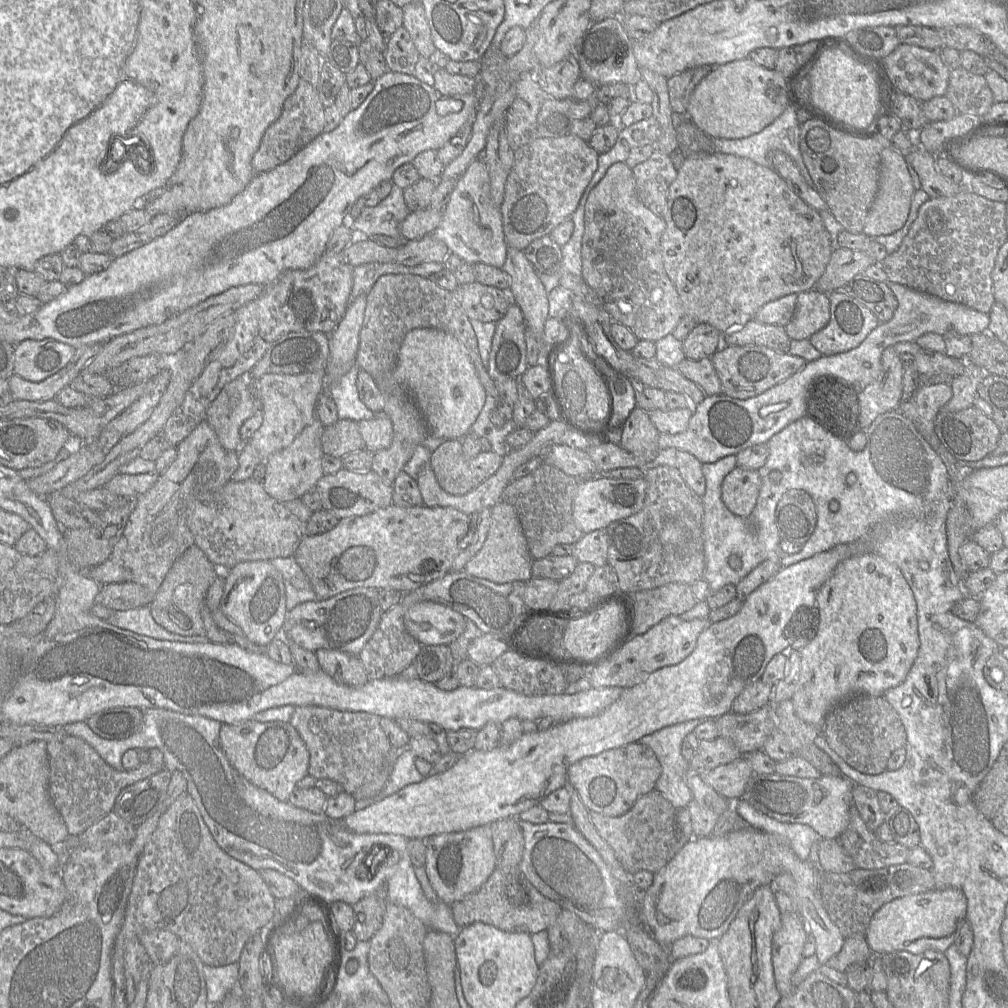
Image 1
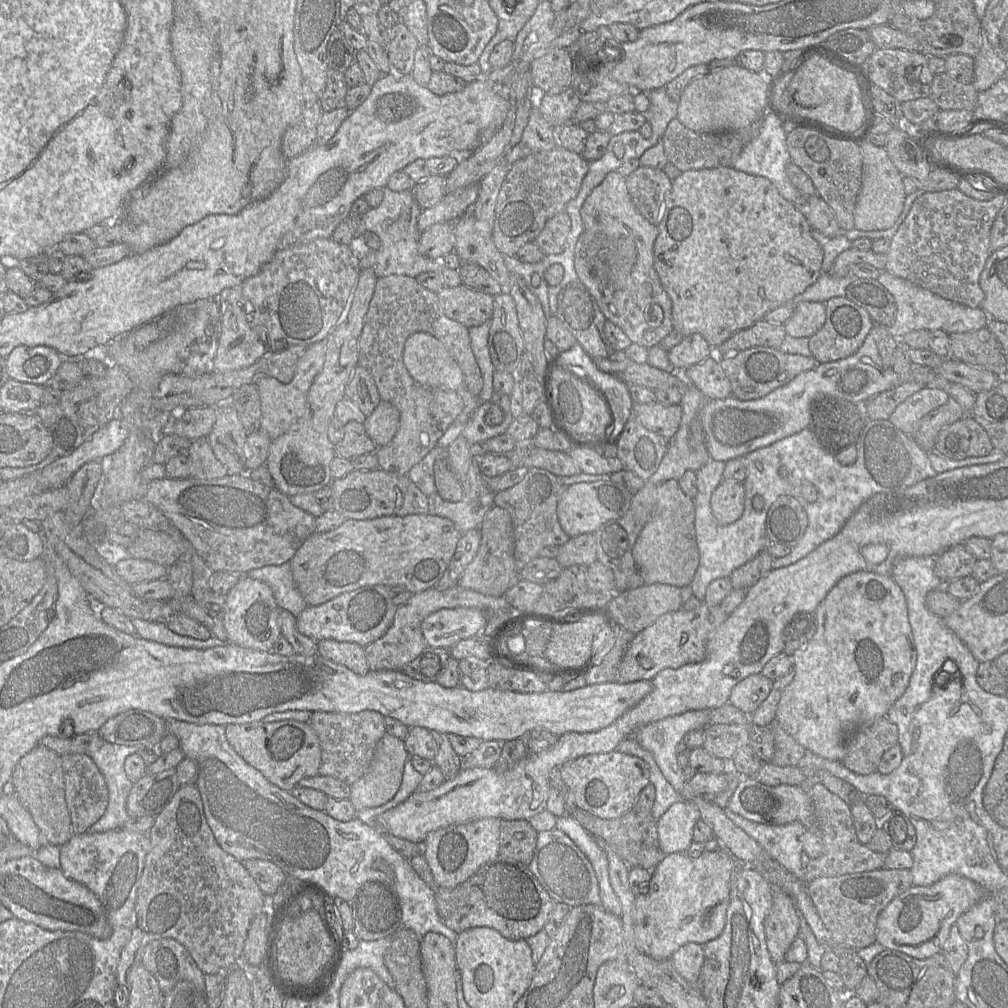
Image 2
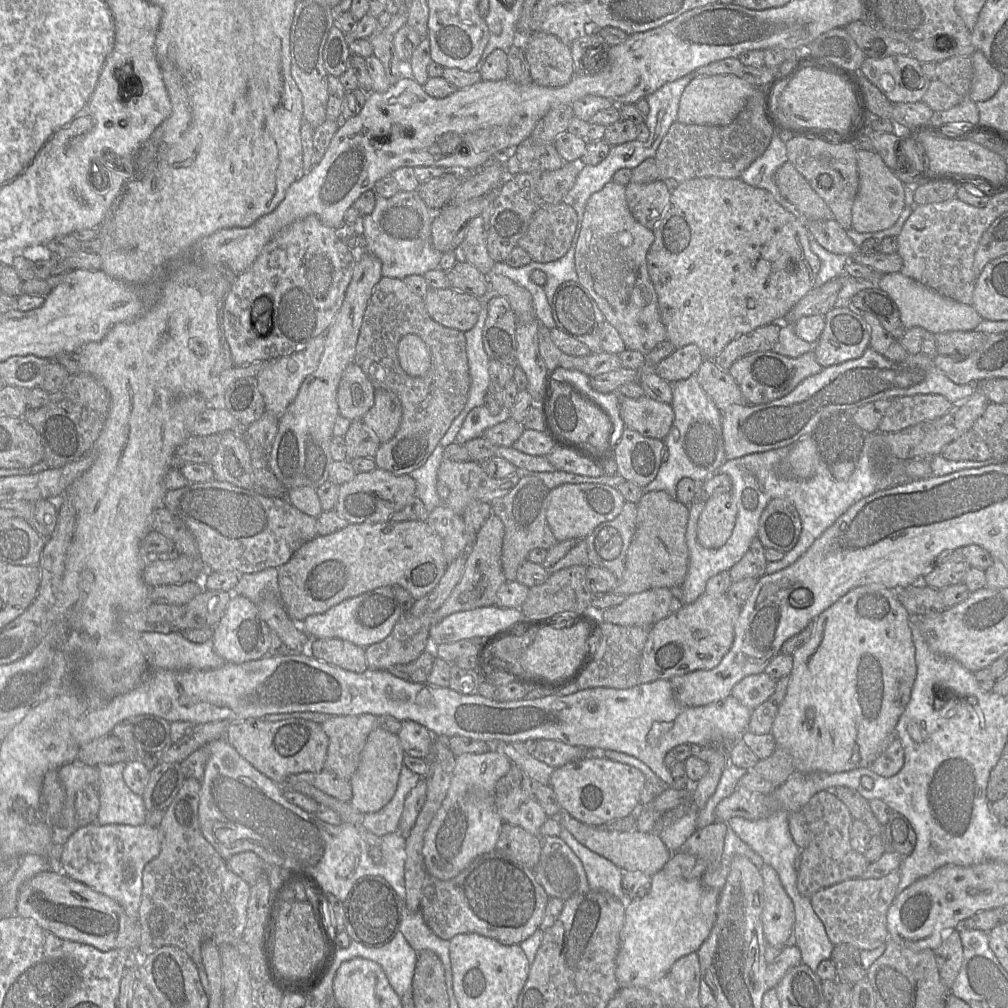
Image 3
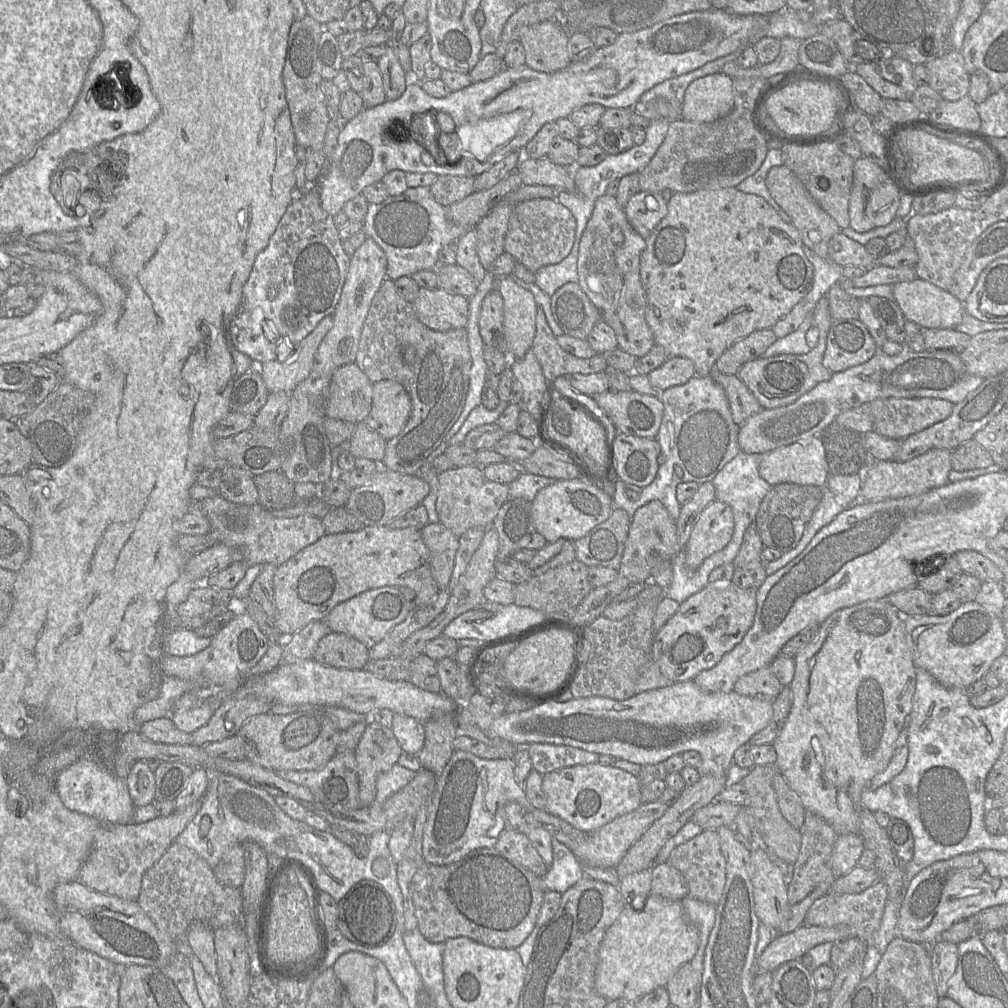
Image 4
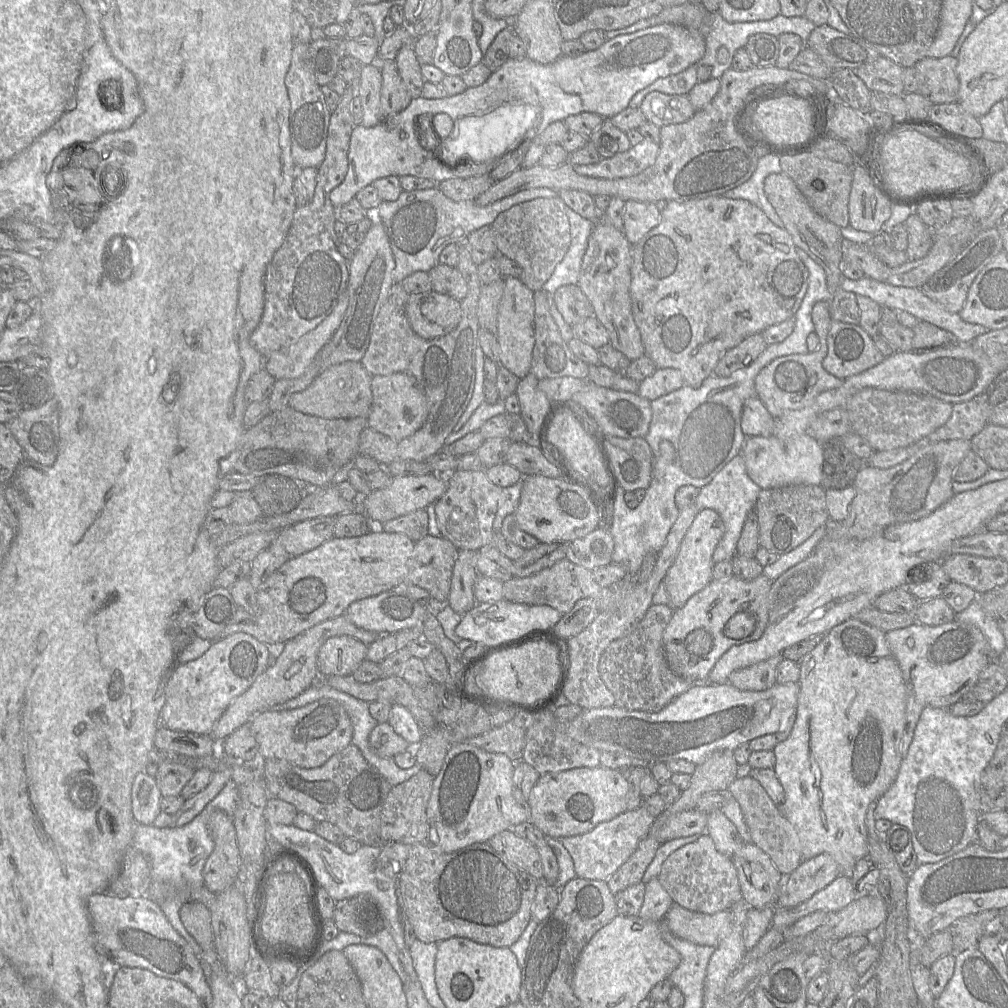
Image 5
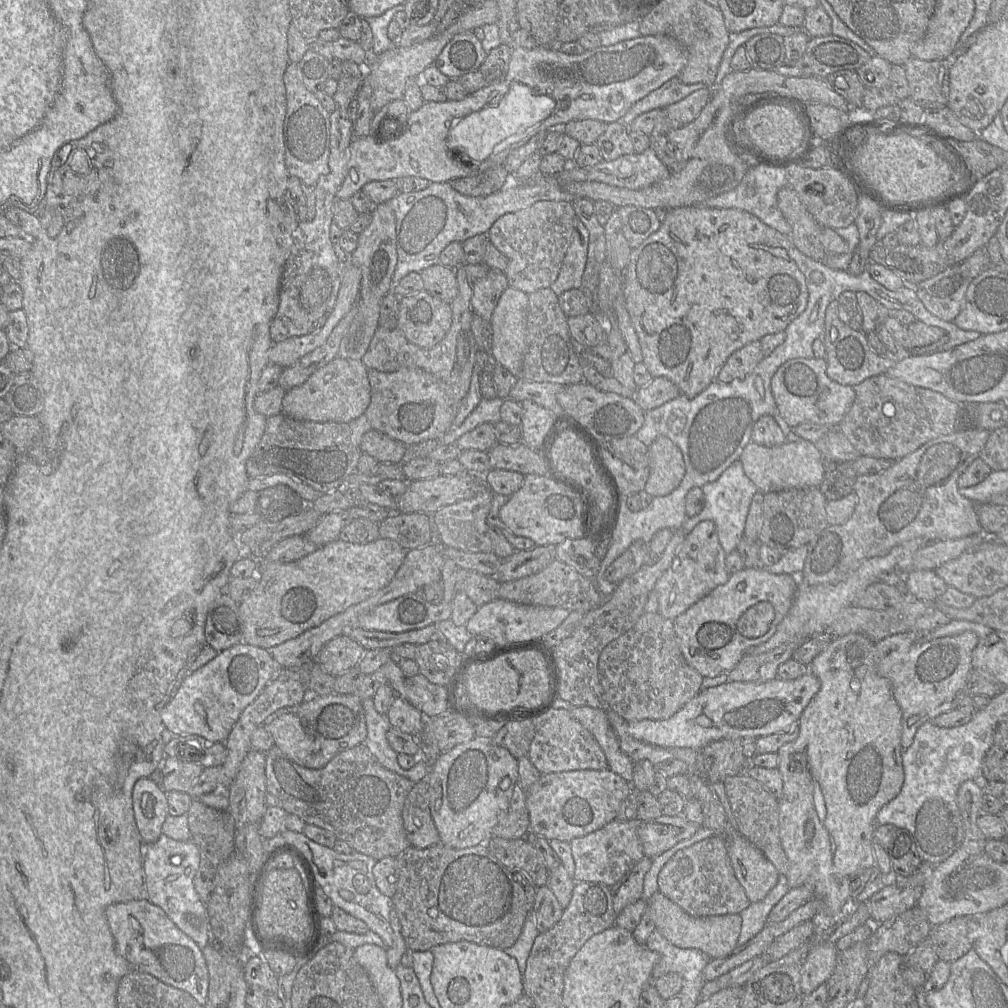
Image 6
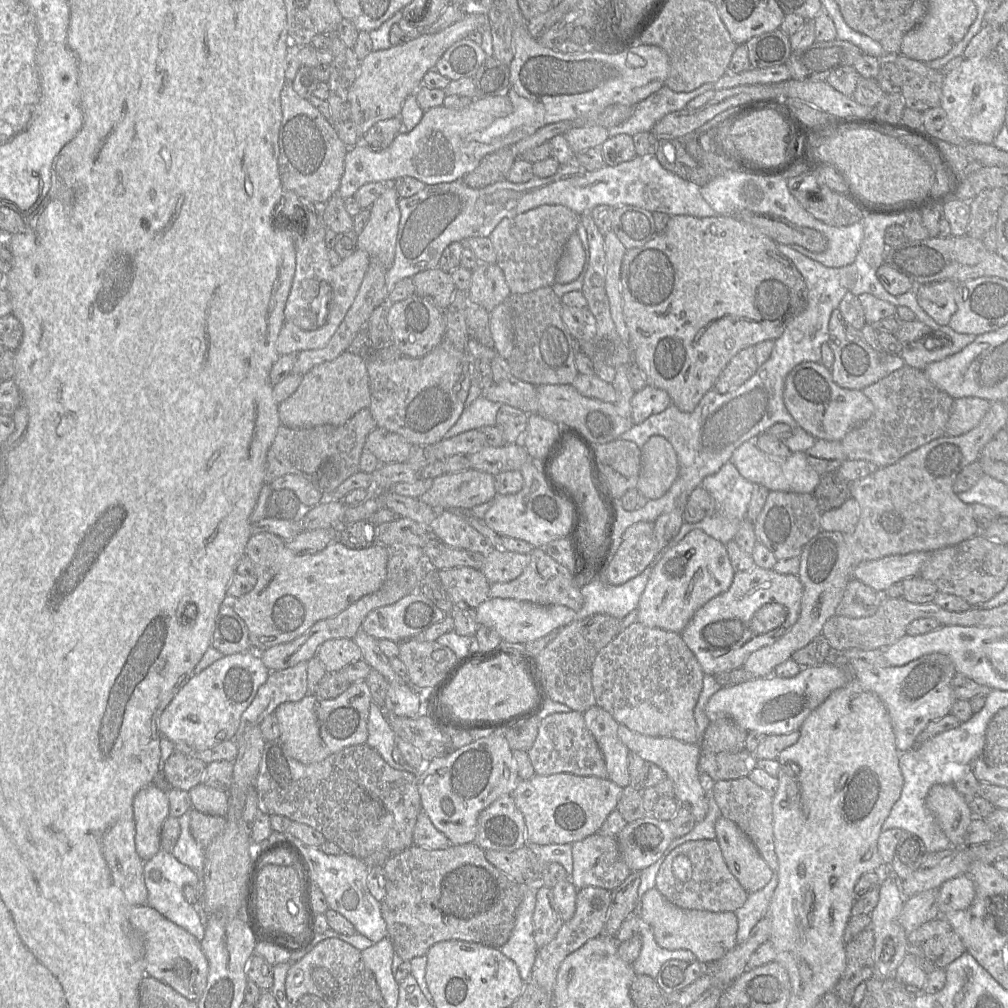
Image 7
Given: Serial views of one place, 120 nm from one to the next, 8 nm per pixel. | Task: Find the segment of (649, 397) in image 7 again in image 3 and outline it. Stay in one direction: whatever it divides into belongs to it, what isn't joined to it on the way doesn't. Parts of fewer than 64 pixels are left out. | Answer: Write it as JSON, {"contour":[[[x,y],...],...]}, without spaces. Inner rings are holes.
{"contour":[[[689,344],[675,349],[654,367],[654,371],[672,383],[695,375],[704,360],[699,348],[695,344]]]}

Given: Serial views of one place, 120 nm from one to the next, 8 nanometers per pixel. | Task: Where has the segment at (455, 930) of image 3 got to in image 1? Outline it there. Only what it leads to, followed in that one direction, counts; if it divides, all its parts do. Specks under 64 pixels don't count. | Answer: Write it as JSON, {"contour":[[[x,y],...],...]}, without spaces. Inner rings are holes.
{"contour":[[[496,867],[477,891],[450,907],[456,924],[461,928],[482,922],[504,931],[526,932],[531,935],[547,930],[563,910],[558,903],[542,895],[519,867]]]}

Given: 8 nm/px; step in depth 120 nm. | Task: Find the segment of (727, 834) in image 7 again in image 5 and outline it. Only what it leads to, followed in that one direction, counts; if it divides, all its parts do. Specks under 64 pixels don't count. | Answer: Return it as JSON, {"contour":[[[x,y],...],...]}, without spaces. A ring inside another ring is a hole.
{"contour":[[[744,843],[740,849],[734,852],[731,859],[737,870],[743,899],[748,905],[756,909],[763,909],[773,903],[776,906],[782,874],[775,867],[769,855],[754,843]]]}

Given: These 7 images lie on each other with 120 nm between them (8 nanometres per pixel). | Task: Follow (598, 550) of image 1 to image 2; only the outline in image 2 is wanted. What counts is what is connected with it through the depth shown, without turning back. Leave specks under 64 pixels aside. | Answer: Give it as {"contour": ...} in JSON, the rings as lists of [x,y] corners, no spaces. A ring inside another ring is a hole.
{"contour":[[[584,533],[572,537],[565,544],[558,546],[556,560],[563,568],[580,564],[589,566],[597,560],[597,546],[593,533]]]}

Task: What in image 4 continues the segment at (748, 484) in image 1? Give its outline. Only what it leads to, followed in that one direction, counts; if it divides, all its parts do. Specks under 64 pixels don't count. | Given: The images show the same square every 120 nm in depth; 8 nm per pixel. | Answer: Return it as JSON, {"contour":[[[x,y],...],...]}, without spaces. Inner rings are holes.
{"contour":[[[718,500],[710,503],[701,512],[685,545],[685,559],[688,568],[692,571],[698,569],[707,557],[720,551],[730,542],[733,532],[734,518],[731,506]]]}

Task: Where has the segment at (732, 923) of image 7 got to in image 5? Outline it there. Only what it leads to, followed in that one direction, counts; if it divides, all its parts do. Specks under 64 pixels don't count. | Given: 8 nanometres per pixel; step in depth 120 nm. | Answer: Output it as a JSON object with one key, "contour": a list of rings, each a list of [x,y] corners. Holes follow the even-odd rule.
{"contour":[[[673,903],[661,922],[677,937],[716,948],[731,930],[732,914],[729,910],[705,914]]]}

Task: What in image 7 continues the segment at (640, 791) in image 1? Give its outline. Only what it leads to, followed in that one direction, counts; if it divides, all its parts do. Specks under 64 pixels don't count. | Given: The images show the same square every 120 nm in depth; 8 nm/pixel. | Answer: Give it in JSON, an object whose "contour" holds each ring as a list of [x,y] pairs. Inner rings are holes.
{"contour":[[[563,772],[550,775],[535,774],[527,780],[519,779],[511,796],[525,819],[526,842],[548,845],[574,843],[597,833],[607,816],[616,809],[622,791],[623,788],[608,778]]]}

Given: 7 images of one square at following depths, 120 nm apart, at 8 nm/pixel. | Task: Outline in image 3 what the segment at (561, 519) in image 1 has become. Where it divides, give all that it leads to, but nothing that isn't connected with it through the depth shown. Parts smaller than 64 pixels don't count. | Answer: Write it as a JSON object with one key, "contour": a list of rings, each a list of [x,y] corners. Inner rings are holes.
{"contour":[[[521,472],[517,485],[505,496],[494,499],[490,504],[492,513],[500,518],[504,525],[501,566],[507,581],[516,579],[518,567],[526,560],[534,548],[549,550],[557,543],[547,520],[546,511],[550,489],[537,476],[540,472]]]}

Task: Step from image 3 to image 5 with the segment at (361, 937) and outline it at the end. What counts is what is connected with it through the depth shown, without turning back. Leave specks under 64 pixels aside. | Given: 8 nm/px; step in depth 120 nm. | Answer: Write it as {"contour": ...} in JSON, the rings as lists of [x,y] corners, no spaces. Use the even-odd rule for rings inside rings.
{"contour":[[[359,894],[337,901],[333,921],[339,932],[371,937],[384,928],[383,917],[369,895]]]}

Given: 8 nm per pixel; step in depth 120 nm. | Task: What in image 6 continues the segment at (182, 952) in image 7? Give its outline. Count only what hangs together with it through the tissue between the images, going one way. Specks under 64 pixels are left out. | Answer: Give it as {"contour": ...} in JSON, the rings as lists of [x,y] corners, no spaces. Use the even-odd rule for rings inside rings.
{"contour":[[[137,899],[137,900],[129,901],[129,902],[111,904],[106,908],[105,915],[106,915],[109,928],[111,930],[111,933],[115,941],[116,952],[120,956],[125,958],[127,962],[132,966],[133,969],[142,971],[144,973],[148,973],[154,976],[155,978],[157,978],[158,980],[160,980],[161,982],[167,985],[170,985],[171,987],[187,992],[197,1001],[199,1005],[205,1006],[206,1001],[207,1001],[207,996],[208,996],[209,975],[208,975],[207,966],[203,957],[203,953],[201,949],[198,947],[198,945],[190,937],[188,937],[185,933],[179,930],[179,928],[168,918],[166,913],[160,907],[154,905],[147,899]]]}

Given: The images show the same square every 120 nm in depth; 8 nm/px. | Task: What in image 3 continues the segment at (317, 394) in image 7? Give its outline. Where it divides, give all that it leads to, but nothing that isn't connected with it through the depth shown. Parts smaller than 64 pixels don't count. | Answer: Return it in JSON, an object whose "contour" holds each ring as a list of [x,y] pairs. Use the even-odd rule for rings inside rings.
{"contour":[[[350,363],[342,373],[337,390],[339,415],[350,421],[362,421],[374,404],[376,388],[363,370]]]}

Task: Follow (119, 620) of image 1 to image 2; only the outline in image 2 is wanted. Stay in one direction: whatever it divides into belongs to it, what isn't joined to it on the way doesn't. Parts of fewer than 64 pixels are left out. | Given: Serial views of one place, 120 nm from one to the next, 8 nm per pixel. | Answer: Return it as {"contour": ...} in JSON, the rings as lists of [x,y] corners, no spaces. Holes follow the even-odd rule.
{"contour":[[[131,619],[136,635],[150,641],[166,646],[191,649],[207,649],[225,644],[215,636],[207,640],[198,640],[191,637],[178,635],[171,631],[164,623],[151,622],[142,619]]]}

